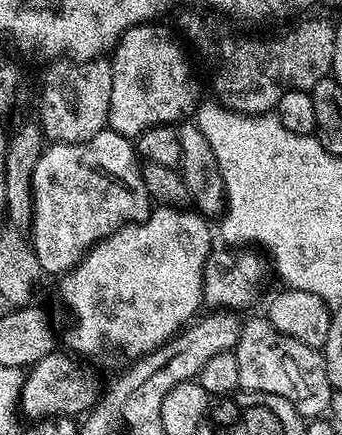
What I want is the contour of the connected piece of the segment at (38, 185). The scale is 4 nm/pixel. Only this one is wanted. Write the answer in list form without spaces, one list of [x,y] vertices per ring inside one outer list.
[[[110,128],[98,131],[88,142],[48,145],[33,168],[31,187],[35,195],[29,241],[47,276],[66,274],[101,239],[122,226],[146,222],[153,209],[132,139]]]

